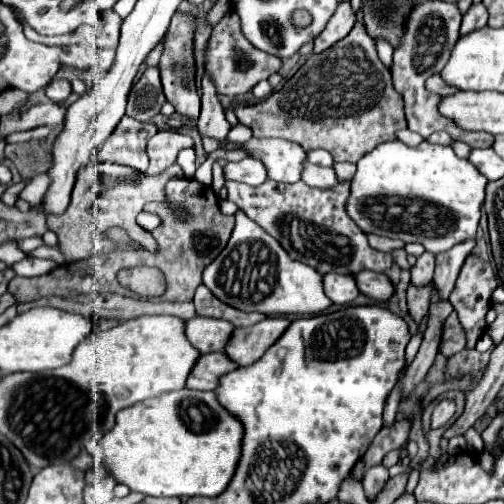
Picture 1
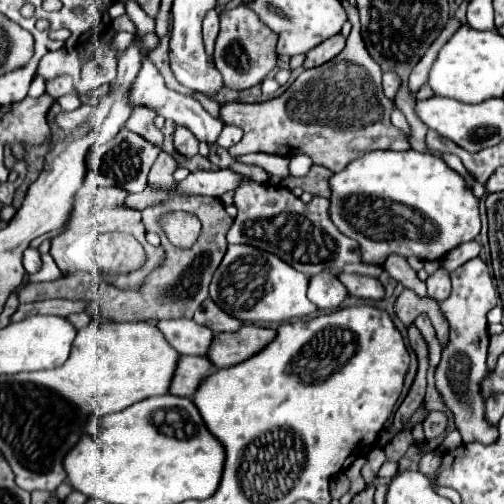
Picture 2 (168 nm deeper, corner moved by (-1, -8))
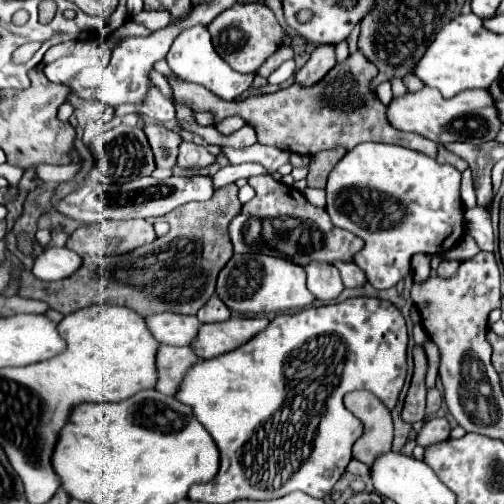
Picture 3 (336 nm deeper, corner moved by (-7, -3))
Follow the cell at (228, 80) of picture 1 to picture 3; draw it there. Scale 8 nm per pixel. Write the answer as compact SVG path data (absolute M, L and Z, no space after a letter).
M236 3L220 13L208 29L218 55L238 73L256 73L260 65L276 53L288 35L288 31L276 21L274 13L262 3Z

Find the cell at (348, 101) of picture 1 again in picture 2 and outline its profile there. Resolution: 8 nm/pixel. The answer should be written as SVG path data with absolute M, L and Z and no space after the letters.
M350 18L350 22L352 22L352 32L346 40L344 50L330 62L312 70L304 70L282 96L258 104L228 102L220 106L220 122L244 130L242 140L230 148L232 156L266 152L266 154L278 154L290 158L296 152L302 152L308 154L314 160L314 164L322 164L332 172L340 172L346 168L350 160L372 150L410 150L406 136L402 136L402 132L398 132L398 128L394 128L390 122L390 112L394 102L386 98L382 92L382 70L366 52L366 46L360 38L360 22L358 18Z

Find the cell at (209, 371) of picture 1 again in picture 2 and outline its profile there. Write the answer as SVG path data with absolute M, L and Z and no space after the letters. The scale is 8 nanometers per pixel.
M180 356L178 370L174 370L174 380L170 382L168 394L190 398L202 378L208 376L208 372L212 370L214 366L206 356Z

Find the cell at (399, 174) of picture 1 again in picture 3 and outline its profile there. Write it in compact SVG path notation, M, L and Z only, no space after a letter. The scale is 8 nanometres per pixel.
M360 143L356 145L352 151L348 151L342 161L330 171L328 175L328 185L326 185L326 211L332 219L332 223L340 229L346 229L358 237L364 239L364 249L360 251L360 255L356 255L354 263L358 267L364 269L366 277L368 277L368 283L374 285L376 289L388 289L388 287L394 287L400 279L404 279L408 273L410 273L410 257L414 253L428 253L428 255L434 255L434 253L446 253L448 249L452 249L462 237L464 237L464 205L462 205L462 199L460 199L460 171L452 165L440 165L436 159L424 155L424 153L418 153L418 151L412 151L412 149L406 149L406 147L400 147L400 145L380 145L380 143Z

